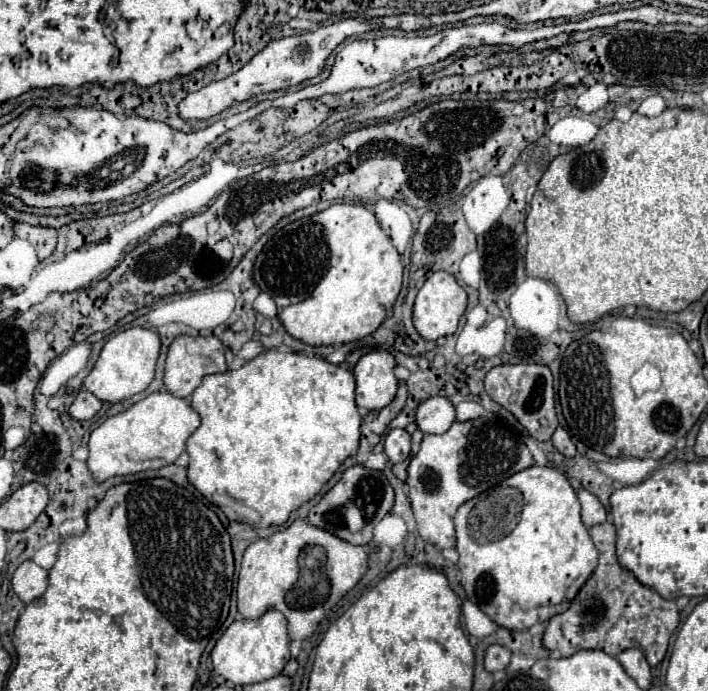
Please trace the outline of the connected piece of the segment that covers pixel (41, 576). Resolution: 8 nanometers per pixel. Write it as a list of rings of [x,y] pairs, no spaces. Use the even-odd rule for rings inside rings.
[[[27,560],[23,564],[19,564],[19,568],[13,572],[13,590],[15,594],[25,602],[33,602],[35,598],[39,598],[45,588],[47,588],[47,576],[49,572],[41,566],[37,566],[33,560]]]

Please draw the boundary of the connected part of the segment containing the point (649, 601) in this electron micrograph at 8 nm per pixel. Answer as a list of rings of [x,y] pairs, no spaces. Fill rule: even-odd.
[[[611,522],[593,526],[589,534],[599,550],[599,566],[579,588],[567,610],[547,622],[543,646],[549,650],[559,650],[563,656],[571,656],[583,648],[601,648],[611,656],[617,656],[623,648],[639,648],[645,654],[647,662],[651,666],[657,666],[663,660],[669,638],[681,620],[677,602],[661,598],[655,590],[643,586],[635,574],[619,564],[619,558],[615,554],[615,528]]]

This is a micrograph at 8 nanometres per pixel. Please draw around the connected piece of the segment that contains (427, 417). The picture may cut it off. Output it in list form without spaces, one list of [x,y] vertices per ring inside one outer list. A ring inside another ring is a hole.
[[[431,396],[417,406],[415,422],[423,434],[443,434],[455,422],[455,408],[445,396]]]

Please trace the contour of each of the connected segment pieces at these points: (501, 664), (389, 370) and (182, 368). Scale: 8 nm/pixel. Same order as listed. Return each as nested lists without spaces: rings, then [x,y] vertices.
[[[489,646],[485,652],[485,670],[489,672],[497,672],[497,670],[505,670],[507,664],[511,660],[511,650],[505,646]]]
[[[387,350],[369,352],[359,358],[353,368],[357,390],[355,404],[363,410],[377,410],[387,406],[397,392],[397,378],[393,374],[395,360]]]
[[[177,336],[167,352],[165,360],[165,390],[171,392],[173,396],[187,398],[199,384],[201,378],[207,374],[215,372],[225,372],[227,370],[225,358],[225,346],[219,338],[215,336]]]

